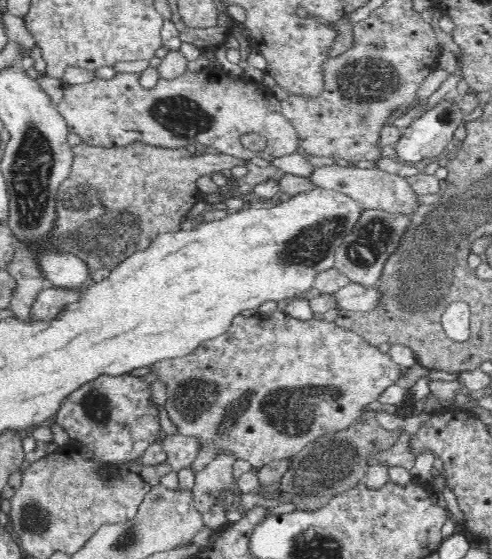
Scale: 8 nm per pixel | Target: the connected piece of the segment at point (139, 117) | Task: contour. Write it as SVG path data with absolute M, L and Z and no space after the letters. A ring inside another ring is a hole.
M208 65L199 72L186 71L172 80L160 81L152 87L145 89L140 86L139 74L118 72L112 79L98 77L90 83L78 83L76 87L70 85L62 93L62 101L56 105L56 110L67 124L70 134L78 135L85 144L90 146L121 147L128 143L148 143L157 147L186 148L197 143L206 148L217 149L220 154L226 154L235 158L250 160L255 156L268 162L272 159L291 155L298 150L298 133L283 118L274 92L262 82L246 80L244 77L233 79L226 70ZM244 135L252 135L254 143L260 139L266 139L266 149L261 152L252 152L244 141Z

